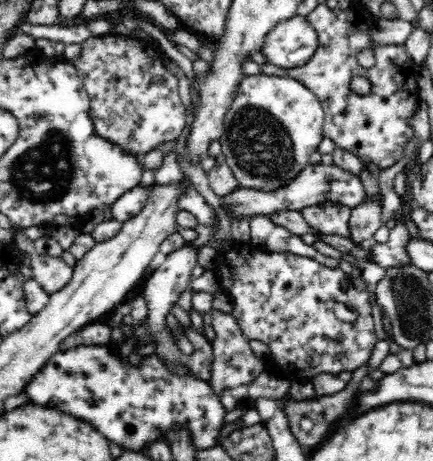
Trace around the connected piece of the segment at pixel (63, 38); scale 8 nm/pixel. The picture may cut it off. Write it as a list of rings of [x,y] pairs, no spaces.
[[[24,21],[20,27],[21,31],[33,36],[34,38],[46,38],[52,42],[62,42],[64,46],[69,44],[81,44],[84,40],[91,37],[86,24],[52,24],[52,25],[33,25]]]

